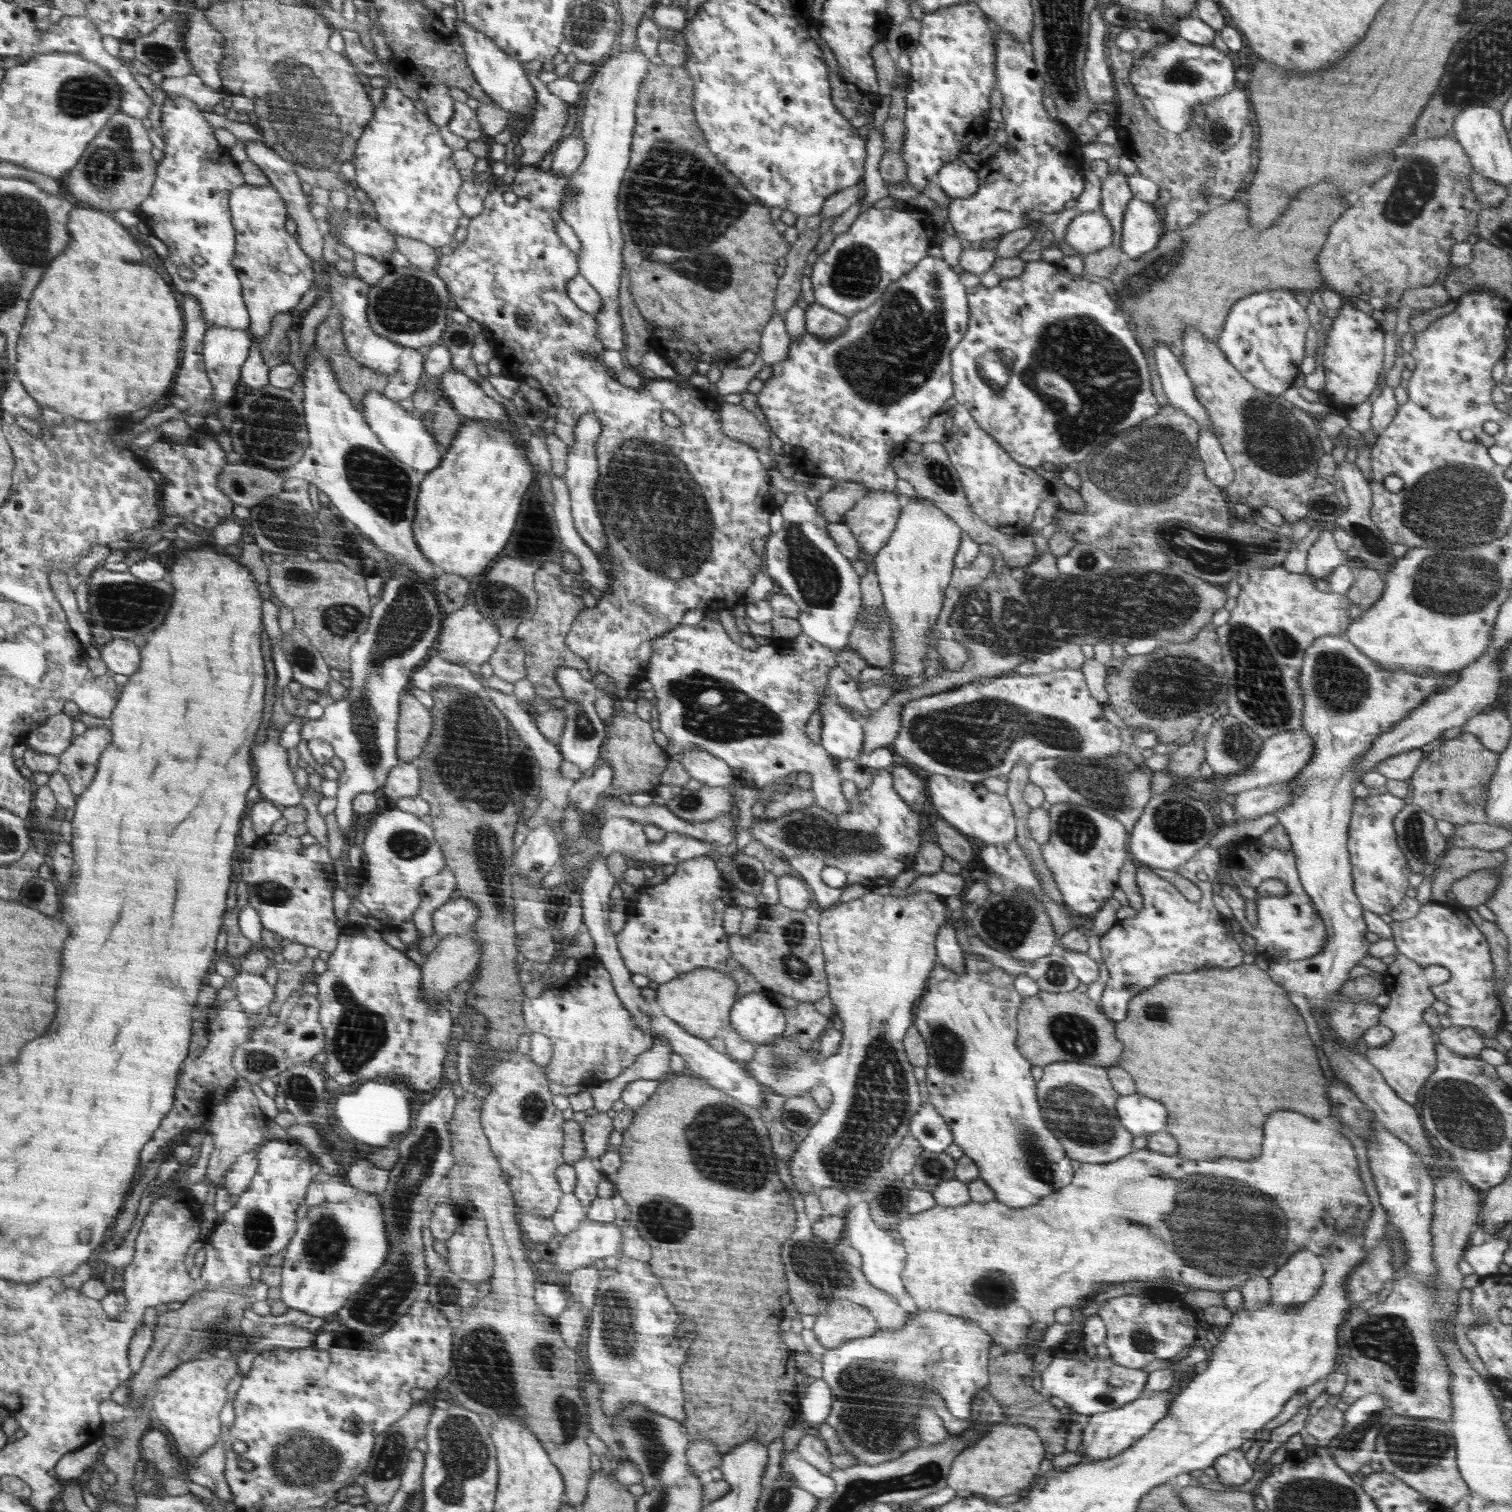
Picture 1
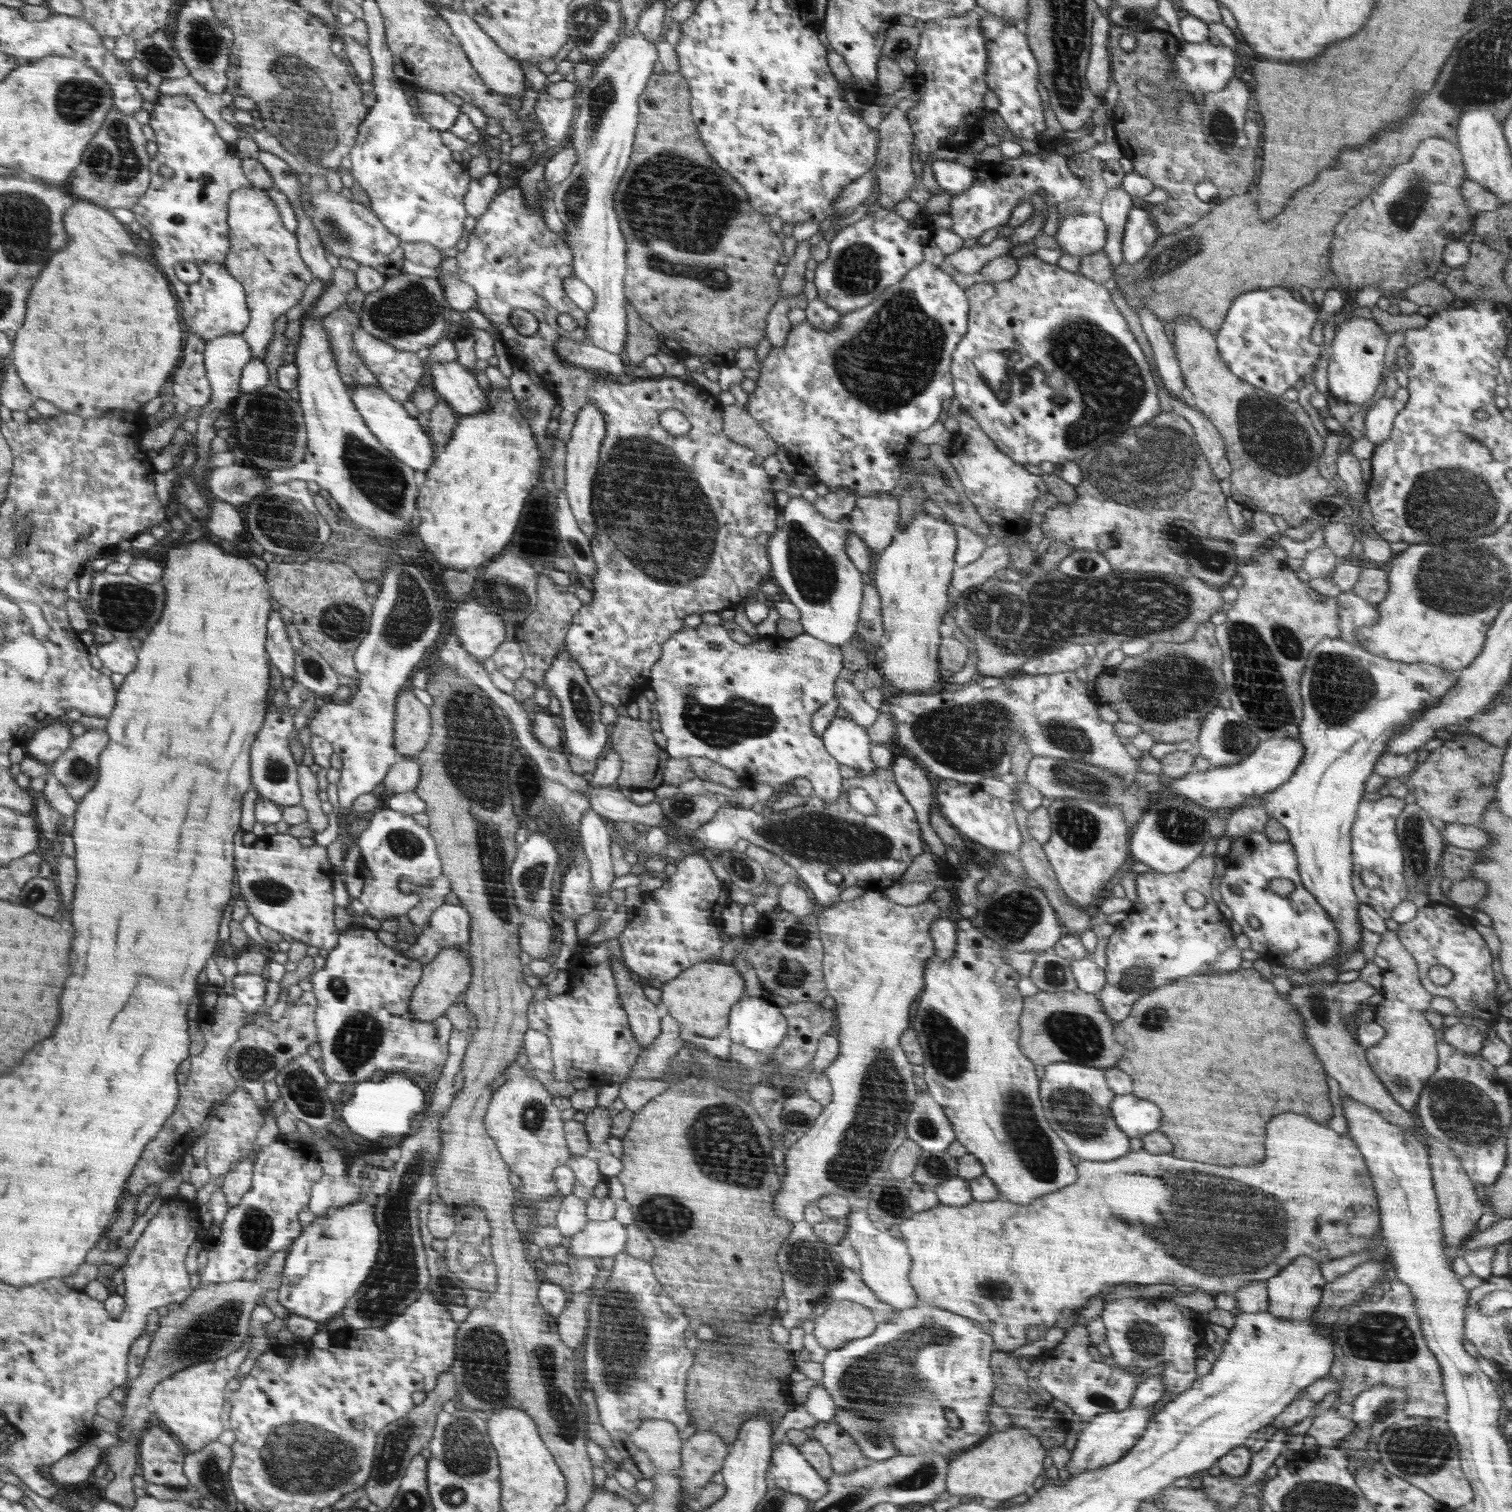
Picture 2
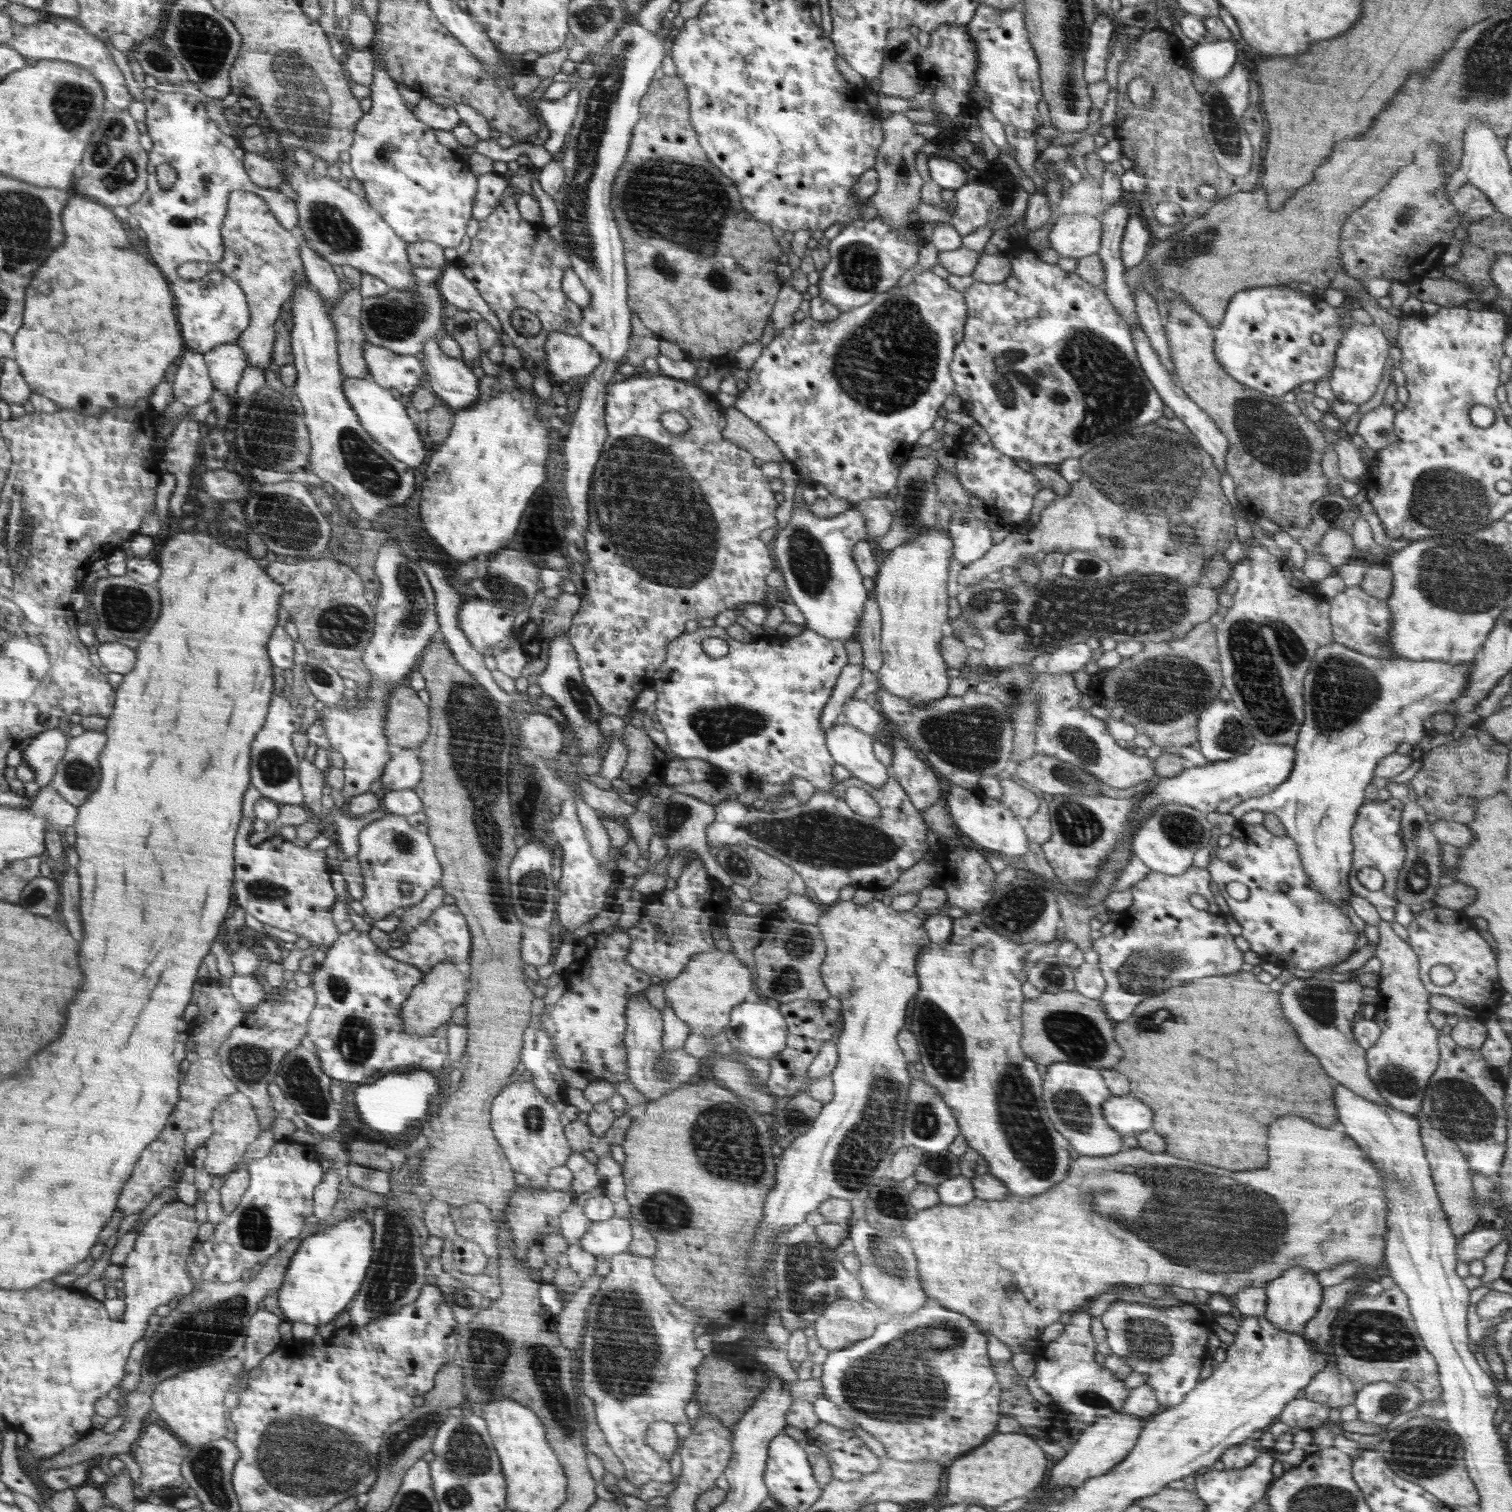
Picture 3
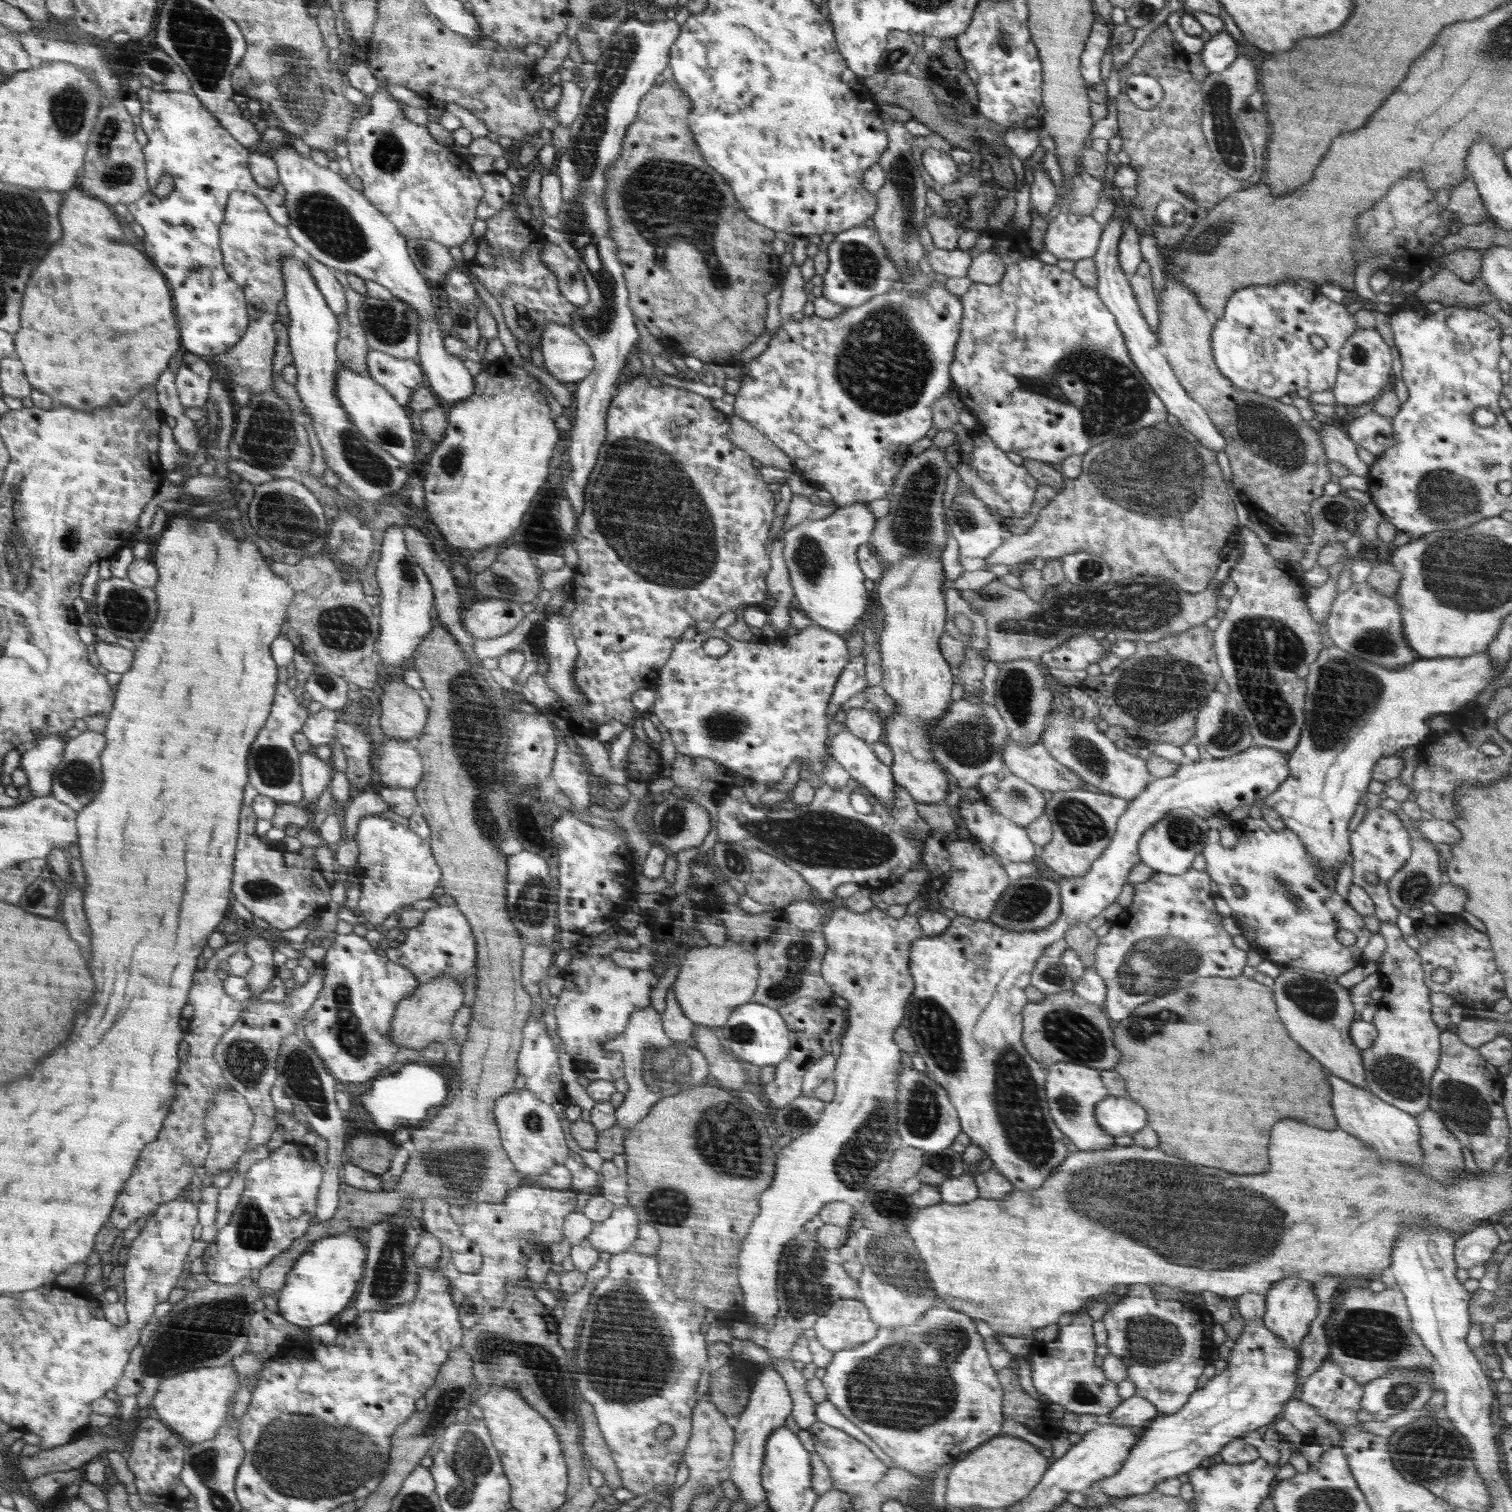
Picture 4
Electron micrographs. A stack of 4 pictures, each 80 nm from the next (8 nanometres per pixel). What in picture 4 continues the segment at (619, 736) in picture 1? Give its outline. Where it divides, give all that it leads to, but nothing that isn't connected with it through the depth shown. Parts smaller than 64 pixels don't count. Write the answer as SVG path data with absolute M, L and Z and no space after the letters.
M634 736L632 738L632 745L628 756L628 767L624 767L624 771L628 775L629 780L648 784L650 780L661 776L661 772L664 772L664 765L668 763L664 761L664 756L661 756L661 752L658 755L646 743L638 741Z

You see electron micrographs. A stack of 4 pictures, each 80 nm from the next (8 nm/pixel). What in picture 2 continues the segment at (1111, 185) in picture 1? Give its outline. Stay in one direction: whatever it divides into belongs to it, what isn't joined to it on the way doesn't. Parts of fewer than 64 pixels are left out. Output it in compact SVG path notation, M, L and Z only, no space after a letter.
M1115 186L1107 191L1102 199L1098 215L1107 225L1107 242L1103 251L1110 257L1114 270L1120 267L1123 261L1123 235L1126 234L1126 224L1132 205L1132 195L1128 194L1121 186Z

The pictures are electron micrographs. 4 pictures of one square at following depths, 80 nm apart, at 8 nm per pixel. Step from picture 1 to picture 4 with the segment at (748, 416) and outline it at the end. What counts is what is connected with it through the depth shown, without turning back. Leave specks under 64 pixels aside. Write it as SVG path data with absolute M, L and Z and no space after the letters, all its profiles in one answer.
M732 415L733 428L728 438L753 457L761 465L775 466L785 472L795 472L793 460L779 446L777 447L763 432L741 416Z

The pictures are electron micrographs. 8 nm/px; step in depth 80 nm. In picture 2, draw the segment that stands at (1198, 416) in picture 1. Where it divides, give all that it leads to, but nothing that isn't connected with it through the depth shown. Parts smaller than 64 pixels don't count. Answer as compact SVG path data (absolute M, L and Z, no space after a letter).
M1141 308L1137 314L1142 322L1142 330L1146 333L1148 342L1154 351L1157 370L1166 390L1170 392L1172 399L1181 400L1186 406L1195 408L1185 388L1175 350L1163 330L1162 323L1148 308Z

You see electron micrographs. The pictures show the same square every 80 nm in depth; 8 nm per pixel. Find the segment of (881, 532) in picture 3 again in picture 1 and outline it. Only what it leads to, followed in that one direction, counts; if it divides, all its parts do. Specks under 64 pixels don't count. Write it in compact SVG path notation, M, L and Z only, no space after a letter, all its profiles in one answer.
M869 491L844 516L844 524L850 527L858 545L868 554L875 555L887 547L888 540L894 534L899 514L902 511L902 498L893 492Z

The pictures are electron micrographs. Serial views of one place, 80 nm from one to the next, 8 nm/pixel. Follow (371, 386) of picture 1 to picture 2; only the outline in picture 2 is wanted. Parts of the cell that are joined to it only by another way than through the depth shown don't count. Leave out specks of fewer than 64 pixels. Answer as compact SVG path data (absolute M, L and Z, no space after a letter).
M348 304L340 305L322 320L322 328L331 342L340 376L352 391L360 385L379 386L378 377L364 364L352 339L350 329L358 327L359 323L358 315Z

